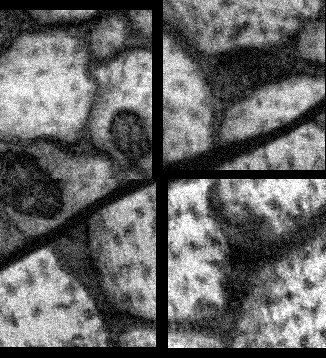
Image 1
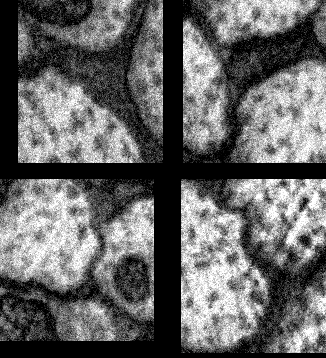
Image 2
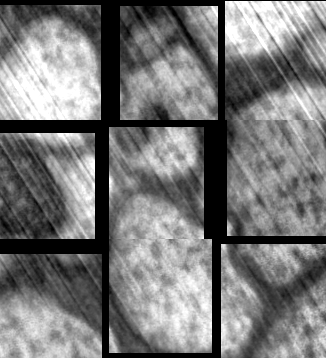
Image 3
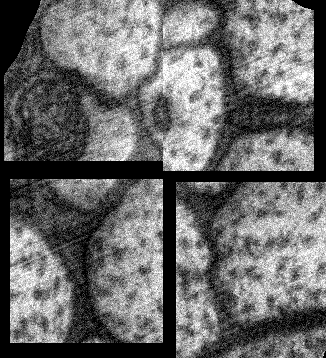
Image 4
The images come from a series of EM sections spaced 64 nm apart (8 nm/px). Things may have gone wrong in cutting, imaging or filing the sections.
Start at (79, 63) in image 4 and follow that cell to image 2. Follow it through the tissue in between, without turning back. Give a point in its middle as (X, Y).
(45, 233)

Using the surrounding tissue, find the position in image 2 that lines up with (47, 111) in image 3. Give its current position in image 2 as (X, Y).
(46, 267)

